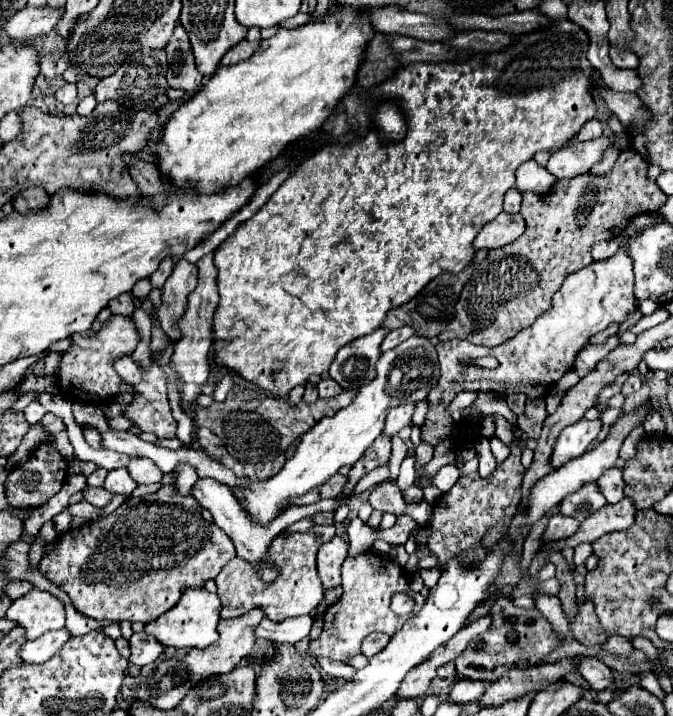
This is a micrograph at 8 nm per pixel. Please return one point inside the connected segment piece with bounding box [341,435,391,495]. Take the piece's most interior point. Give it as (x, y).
(380, 451)

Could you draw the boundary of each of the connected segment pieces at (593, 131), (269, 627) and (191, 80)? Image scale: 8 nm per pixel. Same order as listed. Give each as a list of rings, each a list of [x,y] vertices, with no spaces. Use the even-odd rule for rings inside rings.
[[[591,119],[587,125],[583,125],[583,129],[577,133],[577,139],[579,141],[587,141],[587,139],[593,139],[593,137],[599,137],[603,135],[605,131],[605,121],[597,121],[597,119]]]
[[[311,615],[291,617],[285,621],[279,621],[279,623],[263,619],[259,623],[259,627],[255,629],[255,633],[257,633],[257,637],[263,637],[263,639],[269,639],[275,643],[297,643],[309,635],[311,623],[313,623]]]
[[[181,23],[175,25],[175,33],[171,41],[165,47],[169,71],[167,81],[173,89],[185,89],[185,91],[197,91],[203,83],[203,75],[197,71],[193,49],[187,37],[187,31]]]

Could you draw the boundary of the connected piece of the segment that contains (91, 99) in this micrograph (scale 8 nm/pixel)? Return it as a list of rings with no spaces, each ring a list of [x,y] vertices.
[[[92,93],[78,104],[77,113],[81,116],[90,115],[97,104],[98,102],[96,101],[94,94]]]

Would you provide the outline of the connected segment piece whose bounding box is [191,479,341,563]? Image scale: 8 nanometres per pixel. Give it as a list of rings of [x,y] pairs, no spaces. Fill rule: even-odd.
[[[199,479],[195,485],[193,485],[193,491],[191,495],[199,501],[199,505],[203,505],[205,509],[211,511],[213,519],[215,519],[215,525],[219,525],[235,543],[235,549],[237,549],[237,555],[247,559],[249,563],[259,563],[263,561],[271,541],[289,525],[289,523],[295,523],[303,517],[313,517],[317,513],[323,513],[323,511],[335,511],[337,507],[341,507],[341,503],[337,499],[323,499],[323,501],[317,501],[317,503],[311,503],[311,505],[293,505],[287,513],[283,513],[283,517],[279,517],[279,521],[275,521],[275,525],[271,525],[271,529],[255,529],[255,525],[251,525],[251,521],[247,521],[247,517],[243,517],[243,509],[239,509],[239,501],[235,499],[235,495],[231,493],[231,489],[227,489],[227,485],[215,481],[215,479]]]

